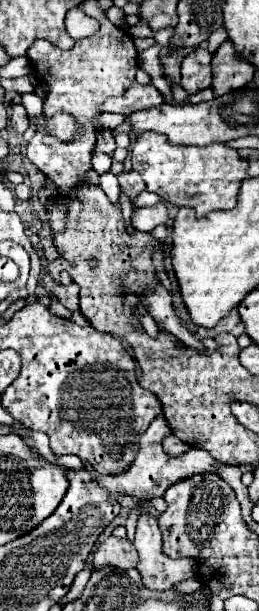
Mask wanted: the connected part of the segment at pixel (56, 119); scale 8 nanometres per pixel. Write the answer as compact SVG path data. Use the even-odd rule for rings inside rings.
M64 112L54 114L52 120L46 120L44 116L40 116L38 118L38 130L42 130L42 128L46 128L50 134L54 134L60 140L72 140L74 134L76 134L74 120Z

